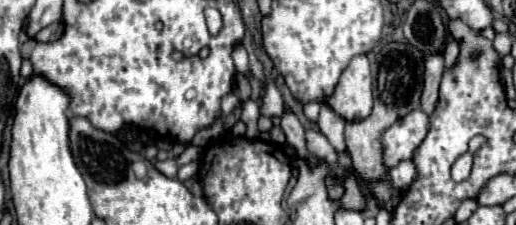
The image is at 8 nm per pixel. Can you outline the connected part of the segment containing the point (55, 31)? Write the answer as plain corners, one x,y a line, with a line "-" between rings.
55,22
55,24
43,28
43,30
37,34
37,42
53,42
53,40
57,40
61,34
63,34
63,24
61,24
61,22

